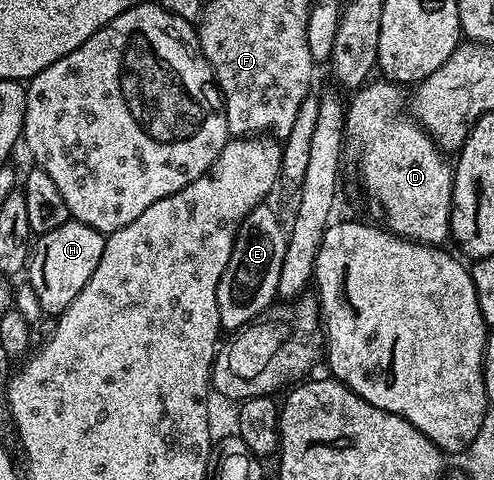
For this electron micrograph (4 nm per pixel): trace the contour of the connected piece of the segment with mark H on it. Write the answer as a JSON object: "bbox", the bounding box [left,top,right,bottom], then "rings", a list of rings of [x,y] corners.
{"bbox":[26,220,105,315],"rings":[[[69,220],[62,224],[62,228],[54,228],[54,232],[46,232],[35,239],[26,267],[26,277],[38,295],[38,304],[42,304],[45,315],[63,314],[74,296],[86,288],[86,280],[94,276],[94,268],[98,268],[98,260],[102,260],[104,240],[105,235],[75,220]]]}

